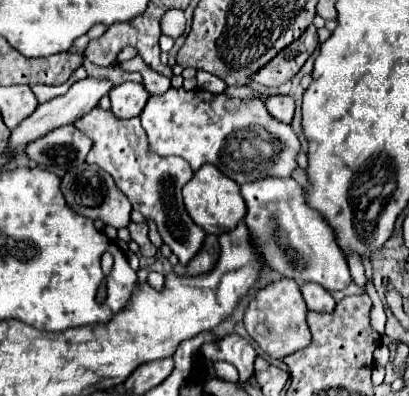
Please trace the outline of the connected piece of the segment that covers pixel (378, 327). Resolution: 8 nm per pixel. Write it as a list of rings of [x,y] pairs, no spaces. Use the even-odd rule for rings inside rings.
[[[368,279],[366,284],[366,293],[370,296],[372,300],[372,310],[370,312],[370,323],[374,330],[380,334],[384,333],[385,323],[386,323],[386,314],[384,310],[384,304],[379,297],[378,293],[375,290],[373,282],[371,279]]]

